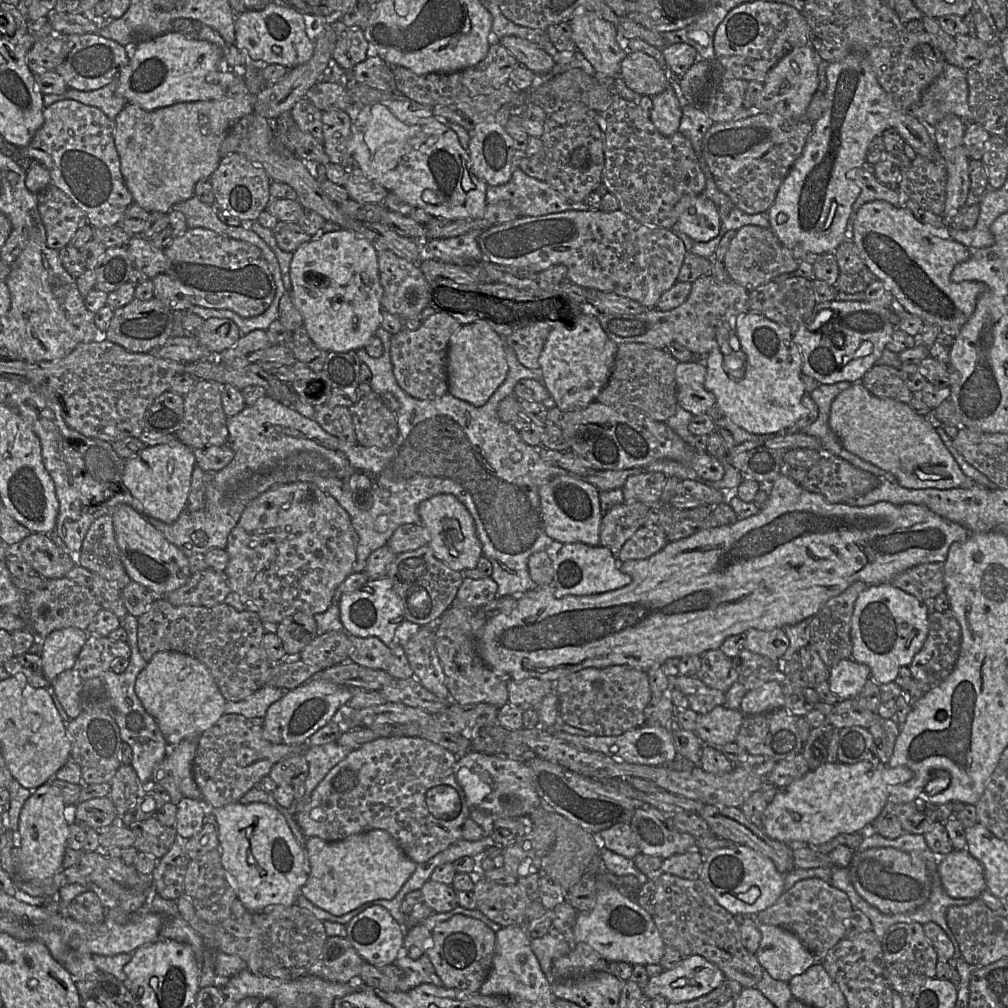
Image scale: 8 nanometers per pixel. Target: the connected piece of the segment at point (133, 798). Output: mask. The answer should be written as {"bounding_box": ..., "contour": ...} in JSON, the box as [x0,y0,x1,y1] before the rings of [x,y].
{"bounding_box":[110,765,144,819],"contour":[[[121,765],[110,782],[110,799],[115,805],[117,819],[121,819],[136,804],[144,785],[131,765]]]}

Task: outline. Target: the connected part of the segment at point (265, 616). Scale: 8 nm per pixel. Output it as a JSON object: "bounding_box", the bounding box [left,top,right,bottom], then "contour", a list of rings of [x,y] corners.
{"bounding_box":[225,482,358,623],"contour":[[[294,482],[271,488],[253,499],[246,506],[237,524],[228,535],[226,551],[229,557],[225,574],[228,578],[230,590],[238,594],[246,610],[257,613],[262,621],[280,623],[298,612],[308,615],[323,613],[331,606],[333,596],[339,585],[354,572],[353,567],[357,557],[358,540],[357,532],[347,511],[333,496],[322,491],[317,485],[310,482]]]}

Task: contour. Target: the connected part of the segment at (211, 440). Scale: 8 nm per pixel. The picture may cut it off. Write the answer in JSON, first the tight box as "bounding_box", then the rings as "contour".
{"bounding_box":[175,380,228,449],"contour":[[[198,380],[184,396],[184,417],[175,433],[177,439],[191,449],[228,445],[227,415],[221,401],[221,385],[214,381]]]}

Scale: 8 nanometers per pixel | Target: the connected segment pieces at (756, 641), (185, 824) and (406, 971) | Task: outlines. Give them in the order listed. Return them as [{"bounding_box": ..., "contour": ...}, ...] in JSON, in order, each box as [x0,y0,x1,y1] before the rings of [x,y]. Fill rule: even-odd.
[{"bounding_box":[744,628,789,661],"contour":[[[783,628],[772,630],[748,629],[744,634],[745,649],[766,656],[773,661],[782,661],[782,656],[789,646],[789,639]]]},{"bounding_box":[175,797,206,839],"contour":[[[184,797],[177,806],[175,829],[182,839],[199,833],[205,823],[206,803],[202,799]]]},{"bounding_box":[395,954,443,991],"contour":[[[401,954],[395,964],[403,970],[403,978],[398,984],[398,991],[409,991],[421,984],[443,986],[431,960],[426,954],[416,960]]]}]

